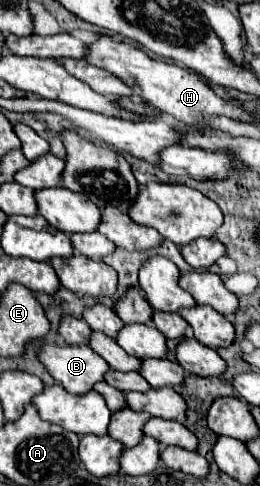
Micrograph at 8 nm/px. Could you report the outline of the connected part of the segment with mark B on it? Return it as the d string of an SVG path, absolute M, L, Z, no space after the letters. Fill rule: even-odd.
M42 344L38 350L38 360L44 364L48 374L72 394L84 394L92 390L96 382L104 380L104 374L110 368L86 344Z

